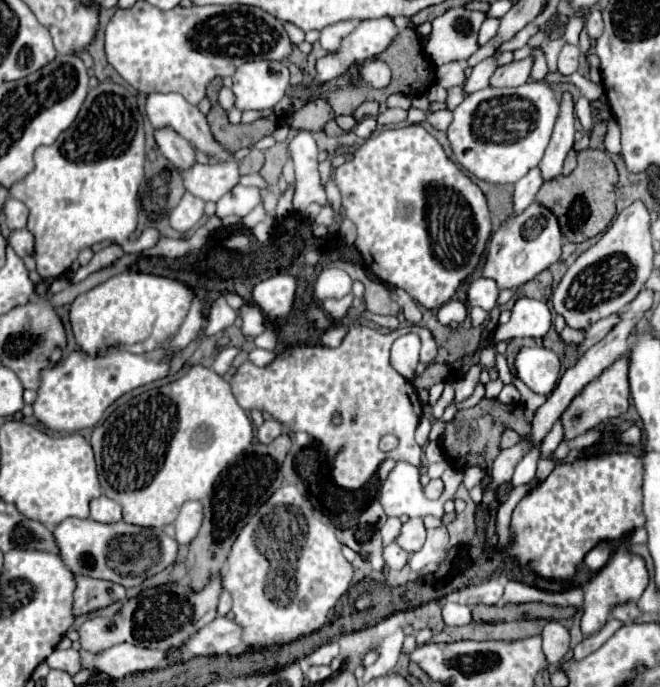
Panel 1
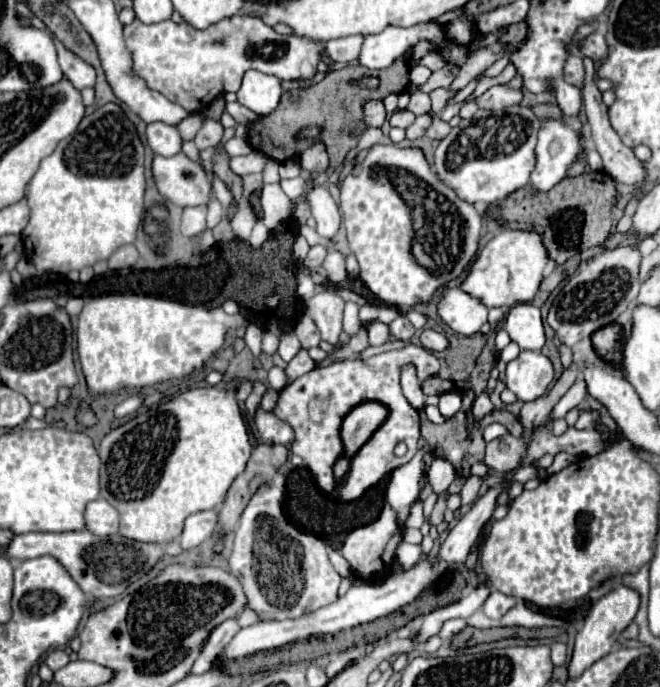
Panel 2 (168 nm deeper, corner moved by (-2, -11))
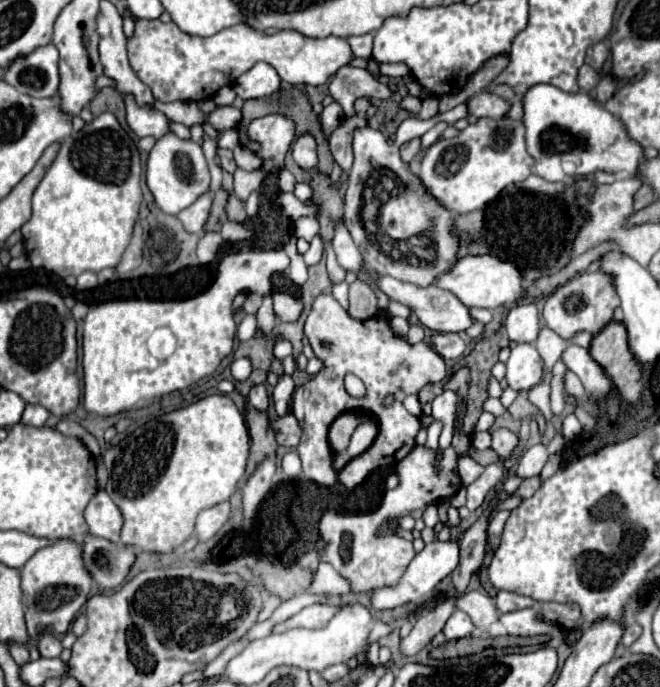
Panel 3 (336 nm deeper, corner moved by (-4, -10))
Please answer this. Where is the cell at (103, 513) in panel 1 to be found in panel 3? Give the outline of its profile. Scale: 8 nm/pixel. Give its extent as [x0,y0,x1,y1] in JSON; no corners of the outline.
[84,493,122,543]

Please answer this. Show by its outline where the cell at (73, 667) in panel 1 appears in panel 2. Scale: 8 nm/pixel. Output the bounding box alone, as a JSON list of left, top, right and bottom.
[44,650,70,670]

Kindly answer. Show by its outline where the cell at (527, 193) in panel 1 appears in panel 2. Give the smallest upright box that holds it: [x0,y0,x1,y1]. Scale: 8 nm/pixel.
[530,120,586,192]

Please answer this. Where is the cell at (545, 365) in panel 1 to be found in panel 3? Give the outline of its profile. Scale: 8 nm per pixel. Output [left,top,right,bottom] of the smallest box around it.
[506,343,542,391]

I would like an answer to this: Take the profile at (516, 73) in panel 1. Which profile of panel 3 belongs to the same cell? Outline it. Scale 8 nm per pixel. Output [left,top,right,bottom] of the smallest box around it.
[468,93,510,119]

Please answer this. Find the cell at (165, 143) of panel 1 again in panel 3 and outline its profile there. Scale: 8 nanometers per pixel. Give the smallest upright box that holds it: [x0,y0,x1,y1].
[122,95,170,139]

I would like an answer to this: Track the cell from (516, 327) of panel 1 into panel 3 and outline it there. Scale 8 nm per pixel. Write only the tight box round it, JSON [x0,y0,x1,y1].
[506,303,540,343]

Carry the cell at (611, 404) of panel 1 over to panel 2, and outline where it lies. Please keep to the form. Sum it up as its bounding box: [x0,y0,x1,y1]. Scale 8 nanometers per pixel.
[576,410,598,430]

